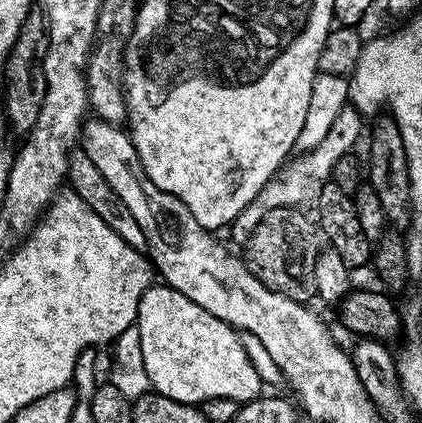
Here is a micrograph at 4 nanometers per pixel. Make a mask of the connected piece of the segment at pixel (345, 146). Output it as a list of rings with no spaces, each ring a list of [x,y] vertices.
[[[341,106],[337,109],[337,116],[331,122],[323,142],[315,146],[310,152],[300,153],[296,158],[290,159],[282,167],[280,173],[269,181],[269,185],[253,199],[251,203],[238,214],[232,222],[231,231],[238,242],[244,242],[255,230],[255,226],[263,218],[263,214],[270,208],[296,208],[305,206],[305,203],[316,201],[317,193],[320,192],[322,184],[326,183],[333,175],[335,162],[339,158],[350,155],[361,136],[362,113],[353,106]]]

